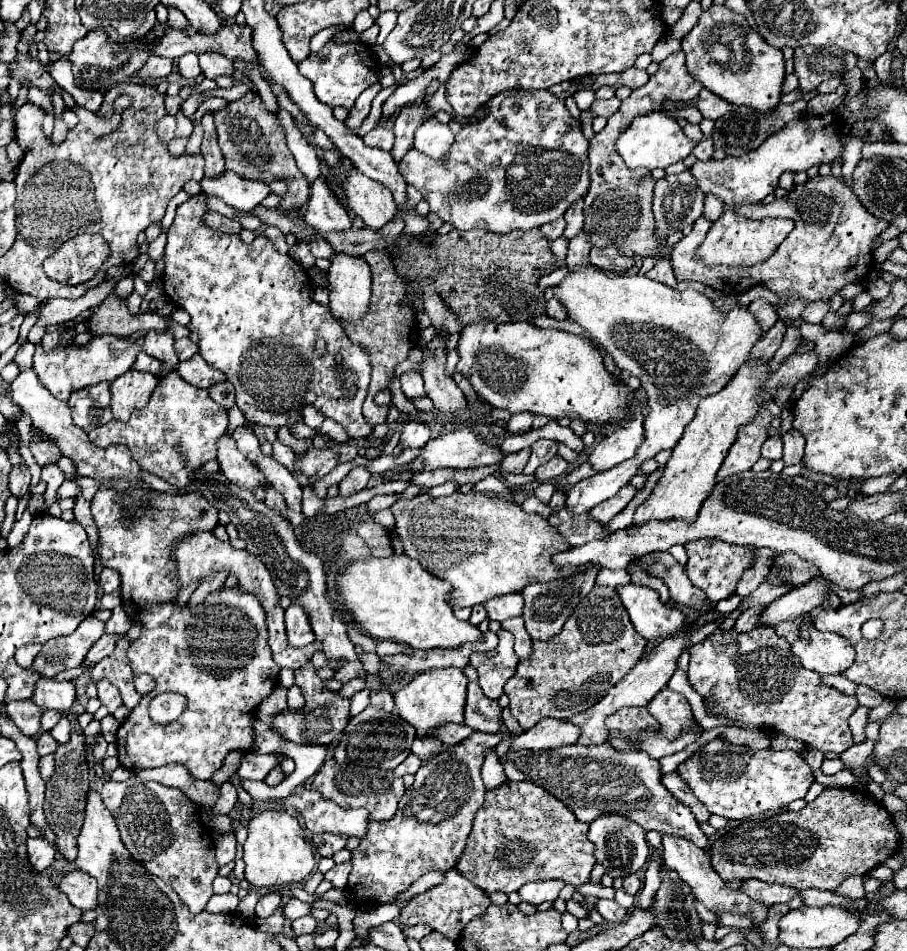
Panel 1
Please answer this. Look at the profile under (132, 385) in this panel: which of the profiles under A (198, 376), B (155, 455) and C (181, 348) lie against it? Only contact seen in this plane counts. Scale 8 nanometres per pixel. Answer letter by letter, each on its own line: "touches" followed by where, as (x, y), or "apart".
A: apart
B: touches (141, 407)
C: apart

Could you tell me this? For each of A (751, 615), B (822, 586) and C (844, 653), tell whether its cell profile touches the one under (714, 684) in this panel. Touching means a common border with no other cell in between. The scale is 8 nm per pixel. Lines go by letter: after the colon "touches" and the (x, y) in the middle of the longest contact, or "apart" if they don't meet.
A: touches (745, 631)
B: touches (766, 626)
C: touches (800, 661)

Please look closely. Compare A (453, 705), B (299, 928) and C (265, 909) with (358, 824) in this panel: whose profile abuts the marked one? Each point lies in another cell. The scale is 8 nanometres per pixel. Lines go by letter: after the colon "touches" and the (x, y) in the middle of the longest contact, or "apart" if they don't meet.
A: apart
B: apart
C: apart

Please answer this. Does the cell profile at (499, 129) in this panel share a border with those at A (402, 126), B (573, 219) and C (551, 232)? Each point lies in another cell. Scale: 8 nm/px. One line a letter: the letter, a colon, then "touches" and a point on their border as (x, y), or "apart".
A: touches (404, 154)
B: touches (572, 204)
C: touches (550, 221)

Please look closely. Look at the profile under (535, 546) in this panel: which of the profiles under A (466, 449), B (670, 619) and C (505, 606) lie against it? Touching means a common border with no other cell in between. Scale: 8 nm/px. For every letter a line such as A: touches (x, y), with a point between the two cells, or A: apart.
A: apart
B: apart
C: touches (501, 595)

